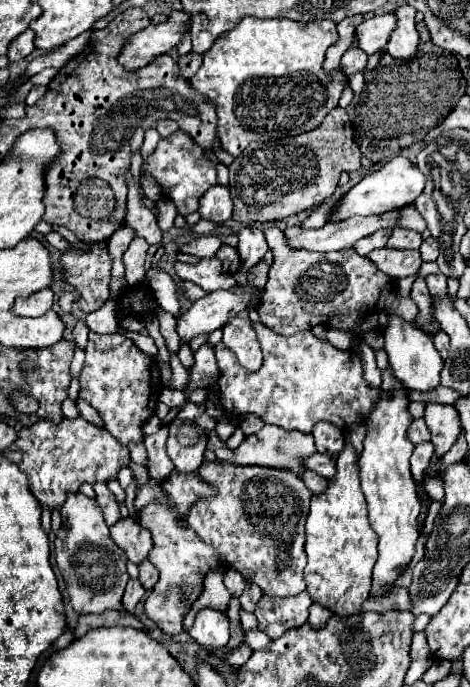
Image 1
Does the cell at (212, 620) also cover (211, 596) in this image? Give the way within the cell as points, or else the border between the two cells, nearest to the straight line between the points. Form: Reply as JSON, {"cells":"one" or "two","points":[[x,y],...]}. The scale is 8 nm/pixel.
{"cells":"two","points":[[187,631],[189,631],[192,628],[192,625],[194,625],[196,615],[206,607],[211,607],[212,609],[217,609],[218,611],[226,613]]}

